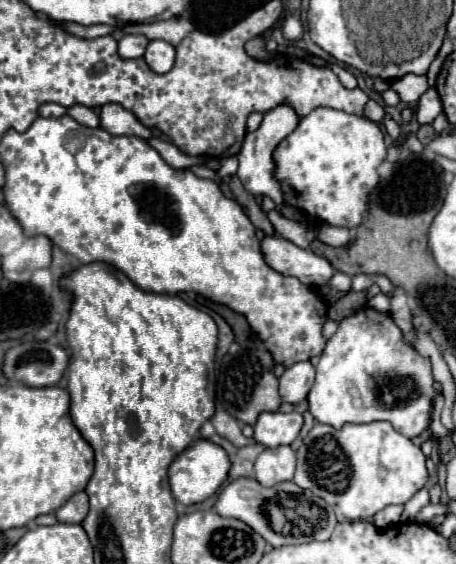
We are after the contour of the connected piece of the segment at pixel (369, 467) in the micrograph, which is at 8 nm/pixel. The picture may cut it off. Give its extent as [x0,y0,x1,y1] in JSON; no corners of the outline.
[293,422,427,520]

